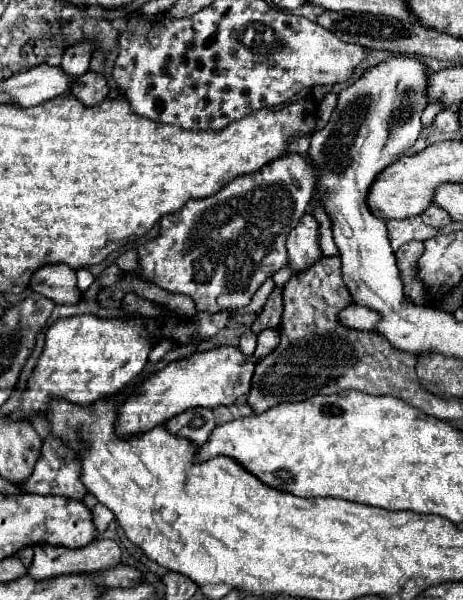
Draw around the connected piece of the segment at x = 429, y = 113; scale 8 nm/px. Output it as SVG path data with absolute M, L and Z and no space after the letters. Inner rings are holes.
M431 104L431 106L427 106L427 108L423 110L423 116L421 116L423 126L425 126L425 128L429 128L429 126L433 124L435 116L437 116L441 110L443 110L443 106L439 106L439 104Z

